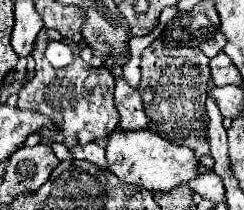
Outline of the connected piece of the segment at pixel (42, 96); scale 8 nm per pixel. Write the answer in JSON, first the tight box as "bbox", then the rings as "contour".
{"bbox":[17,28,119,148],"contour":[[[43,28],[37,36],[35,50],[33,50],[33,58],[37,64],[35,76],[23,90],[19,90],[17,106],[27,108],[27,110],[35,110],[35,112],[51,110],[51,120],[57,122],[59,130],[57,132],[41,130],[39,134],[45,138],[51,138],[55,142],[61,142],[67,148],[73,148],[79,144],[89,144],[95,138],[109,136],[119,124],[119,114],[113,104],[115,78],[111,76],[111,72],[107,68],[93,68],[87,62],[83,62],[79,58],[77,44],[71,44],[75,60],[65,68],[53,68],[45,58],[45,48],[47,48],[47,42],[51,42],[51,40],[65,40],[65,38],[57,30]]]}

